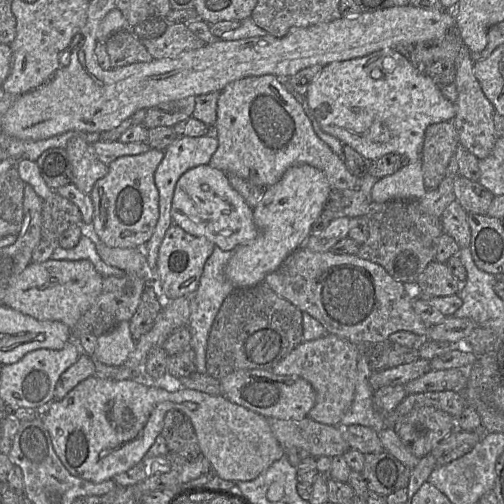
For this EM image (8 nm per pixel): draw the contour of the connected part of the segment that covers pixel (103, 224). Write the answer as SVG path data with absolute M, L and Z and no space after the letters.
M150 149L132 156L122 156L108 165L106 176L98 180L90 194L94 204L91 233L109 247L142 248L151 238L159 217L159 193L154 173L164 151Z

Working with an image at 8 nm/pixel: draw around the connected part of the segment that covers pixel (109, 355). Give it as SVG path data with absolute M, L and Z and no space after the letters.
M122 321L97 338L97 347L91 357L106 365L122 366L134 351L135 344L130 332L130 322Z

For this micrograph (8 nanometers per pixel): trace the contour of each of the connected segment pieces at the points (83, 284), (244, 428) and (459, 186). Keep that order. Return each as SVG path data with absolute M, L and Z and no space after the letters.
M89 260L30 263L6 288L4 305L43 321L59 321L73 328L102 290L103 276Z
M93 375L77 384L65 395L63 399L51 401L46 408L40 411L40 417L50 434L53 448L66 469L74 476L92 481L94 483L99 483L105 480L113 479L114 476L129 470L139 462L143 461L146 453L154 444L156 438L161 434L164 425L164 417L170 410L180 410L190 418L197 436L202 456L210 462L215 475L221 479L233 482L253 480L267 468L269 468L275 461L279 460L282 456L285 455L285 450L282 448L272 433L271 427L266 417L231 402L224 395L210 395L197 390L178 387L175 381L172 381L172 384L166 385L165 387L159 387L154 385L147 385L146 378L140 379L140 381L135 381L133 379L114 380L111 378L98 377L97 375Z
M457 176L453 184L456 200L467 213L486 214L494 199L494 195L478 181Z

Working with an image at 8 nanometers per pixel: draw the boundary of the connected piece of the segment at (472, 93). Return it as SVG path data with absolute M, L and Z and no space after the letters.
M462 44L454 62L456 69L455 85L457 89L454 126L458 133L460 145L481 160L491 153L498 137L494 127L494 116L496 111L486 98L479 81L473 73L474 63L472 53L467 46Z

